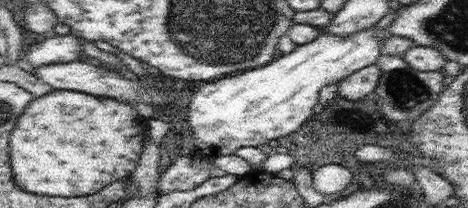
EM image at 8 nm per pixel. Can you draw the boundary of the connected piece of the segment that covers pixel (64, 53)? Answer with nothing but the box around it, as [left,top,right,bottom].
[23,29,83,68]

